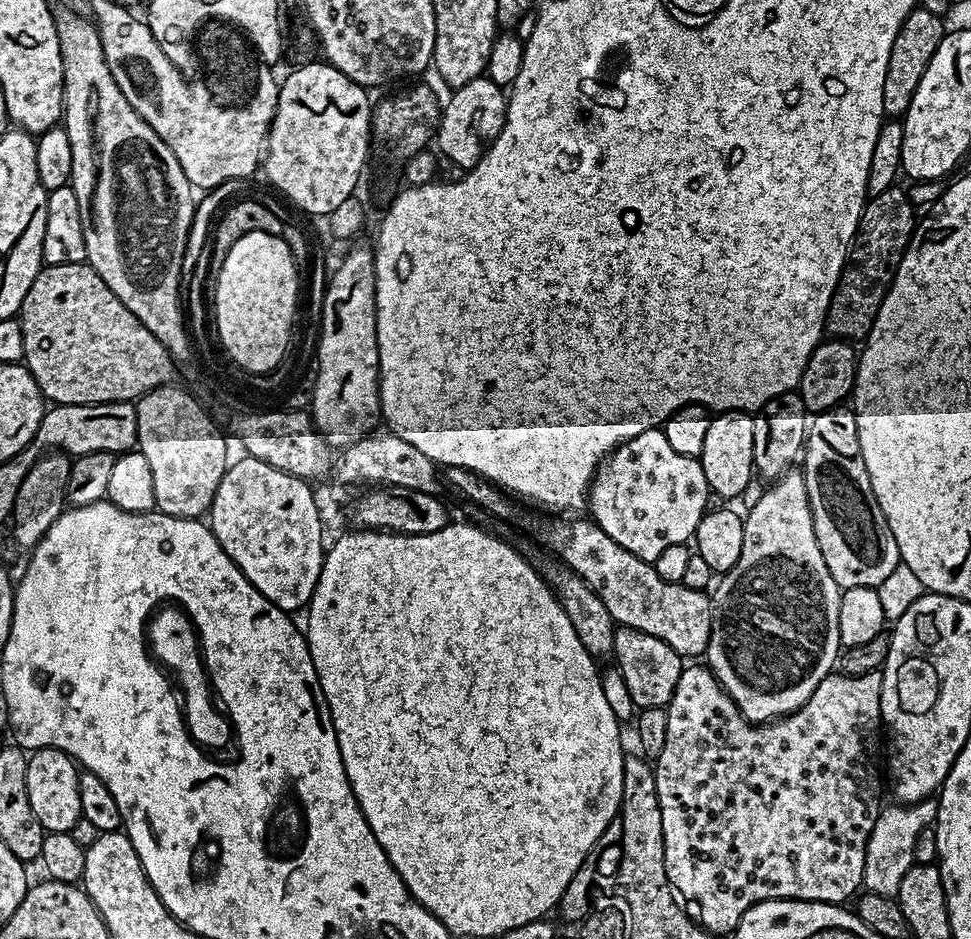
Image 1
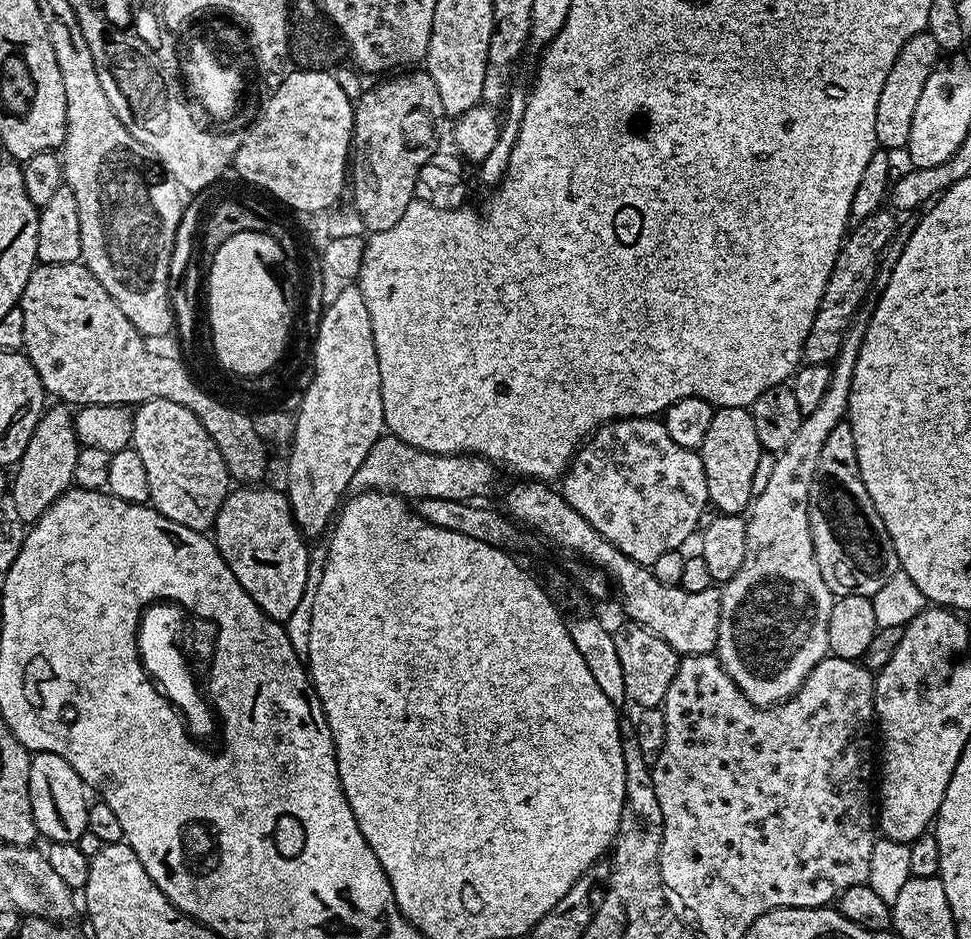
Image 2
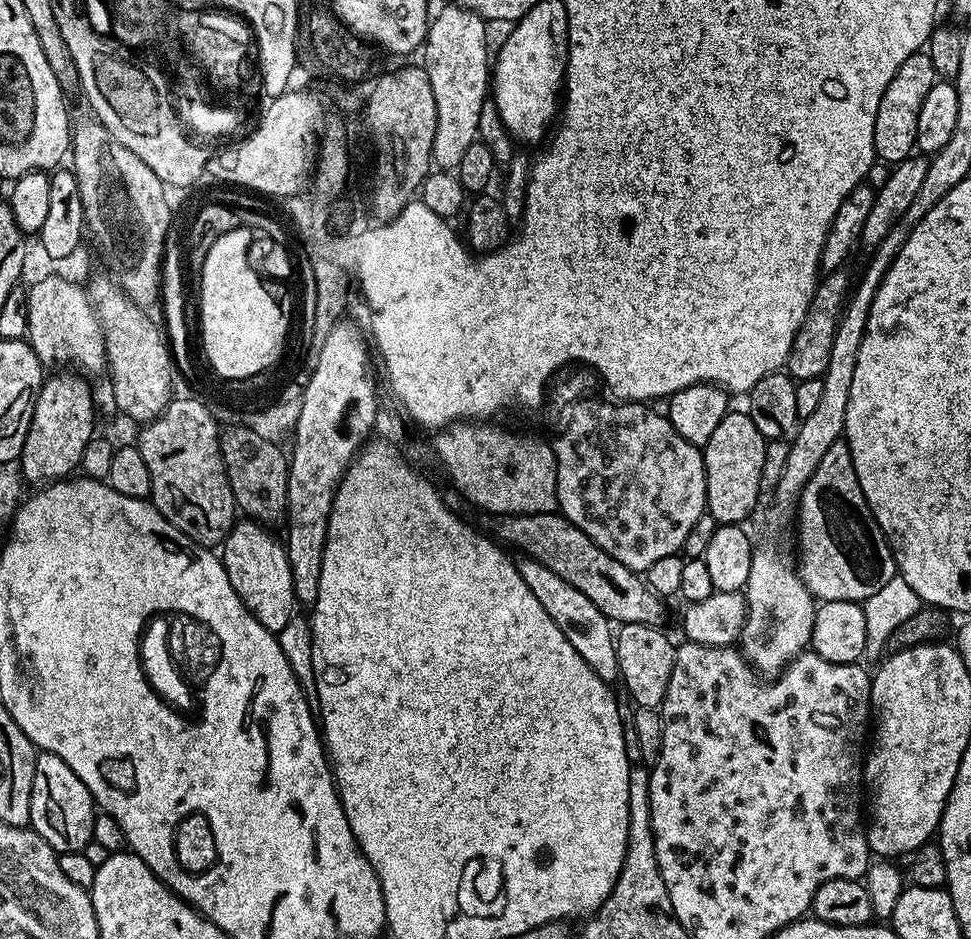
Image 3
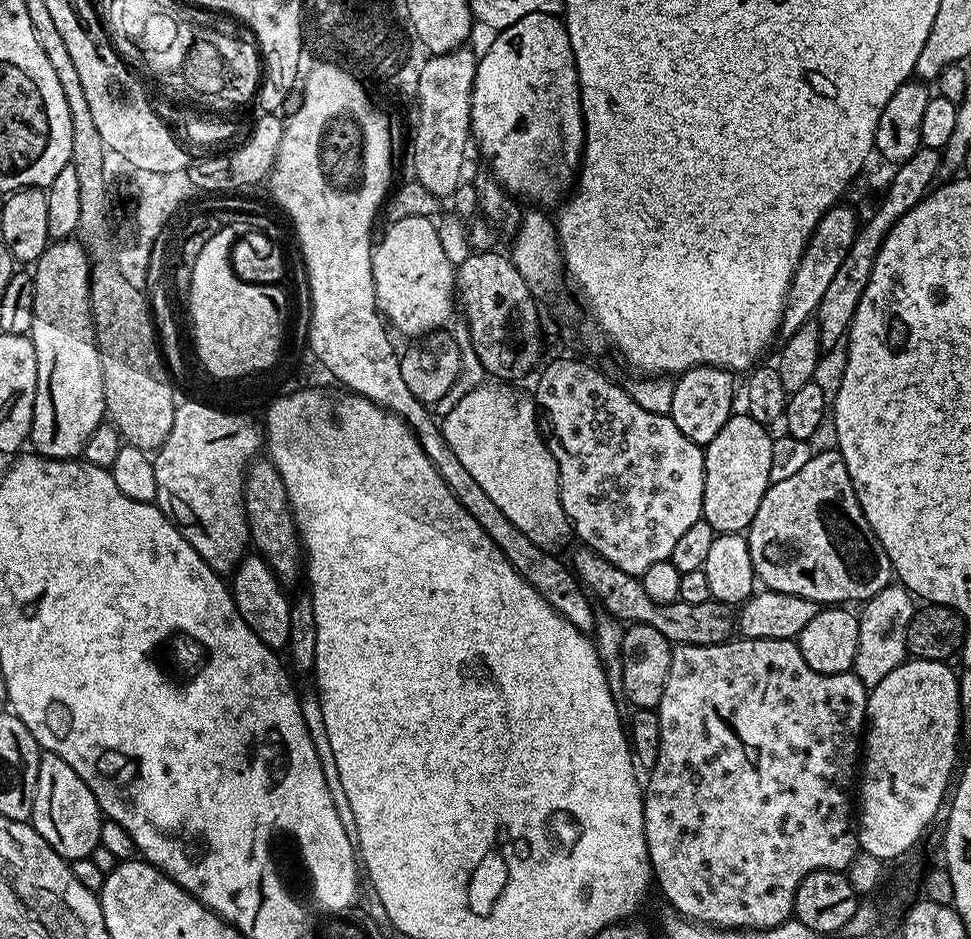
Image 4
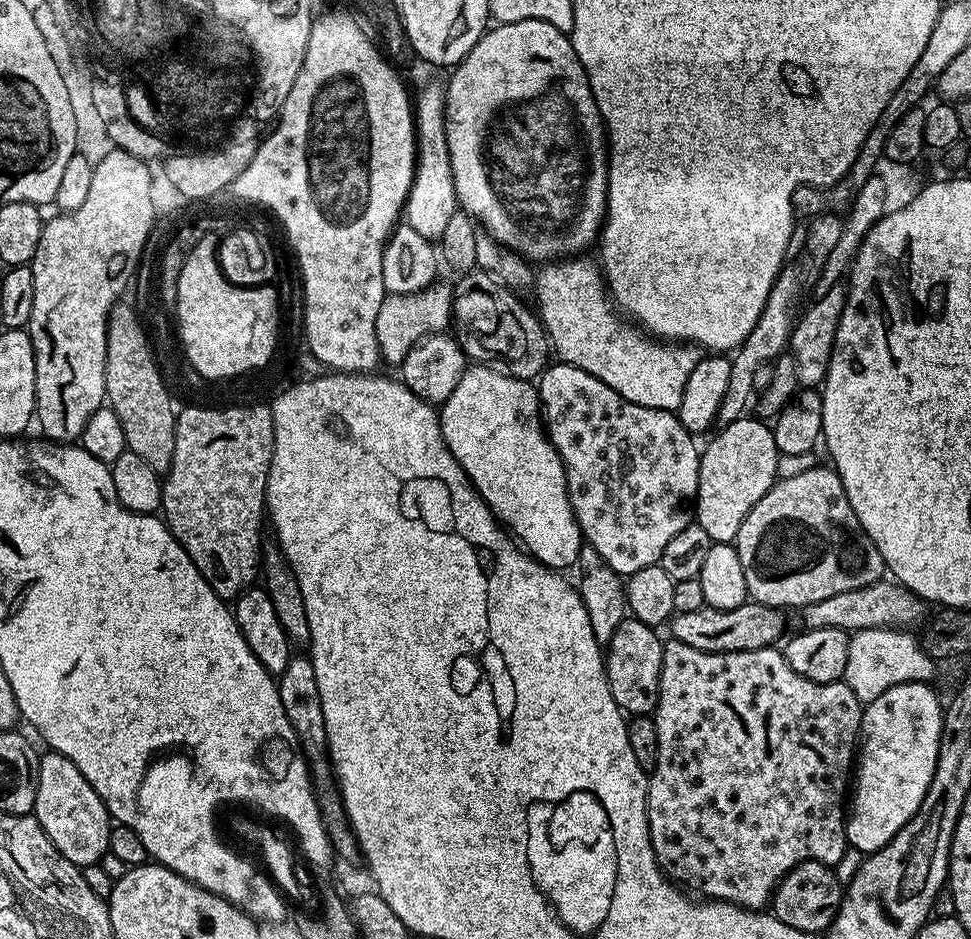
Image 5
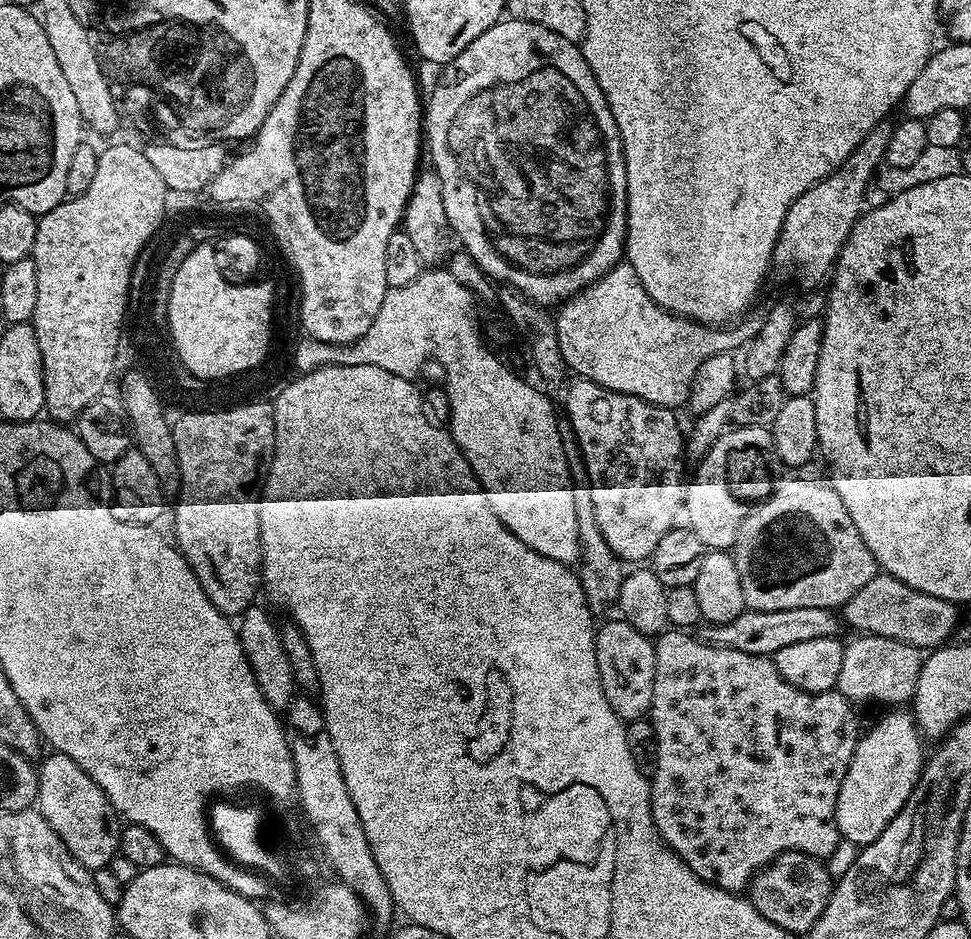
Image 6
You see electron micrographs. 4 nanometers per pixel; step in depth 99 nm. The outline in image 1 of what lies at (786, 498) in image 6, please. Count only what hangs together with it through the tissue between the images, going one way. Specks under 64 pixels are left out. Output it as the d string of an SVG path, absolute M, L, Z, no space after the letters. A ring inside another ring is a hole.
M851 407L831 408L811 417L808 434L804 437L802 471L818 550L822 550L822 558L826 558L834 582L838 582L841 590L854 586L879 588L902 561L898 542L894 542L882 506L878 506L878 498L874 498L874 486L870 486L866 462L862 462L858 422Z

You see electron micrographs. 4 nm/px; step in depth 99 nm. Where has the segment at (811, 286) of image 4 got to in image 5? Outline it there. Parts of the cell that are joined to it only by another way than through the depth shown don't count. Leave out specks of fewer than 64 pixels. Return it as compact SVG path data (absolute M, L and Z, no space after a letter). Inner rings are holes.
M785 266L780 270L779 278L768 295L766 306L754 322L754 330L750 330L748 337L740 343L738 351L731 357L730 386L726 386L726 398L722 398L722 406L718 406L716 424L723 426L741 419L748 408L748 399L754 396L754 372L763 364L775 361L789 347L792 338L792 325L798 319L796 302L802 296L798 286L798 270L794 266Z

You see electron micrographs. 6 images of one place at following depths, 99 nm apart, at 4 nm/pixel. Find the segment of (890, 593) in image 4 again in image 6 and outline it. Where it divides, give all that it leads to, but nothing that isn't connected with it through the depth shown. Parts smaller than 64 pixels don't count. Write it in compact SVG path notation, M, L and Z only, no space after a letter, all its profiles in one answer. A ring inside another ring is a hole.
M860 634L855 638L857 640L847 641L844 644L842 667L838 673L835 691L842 693L856 706L861 706L860 704L907 705L920 681L921 649L885 636Z

